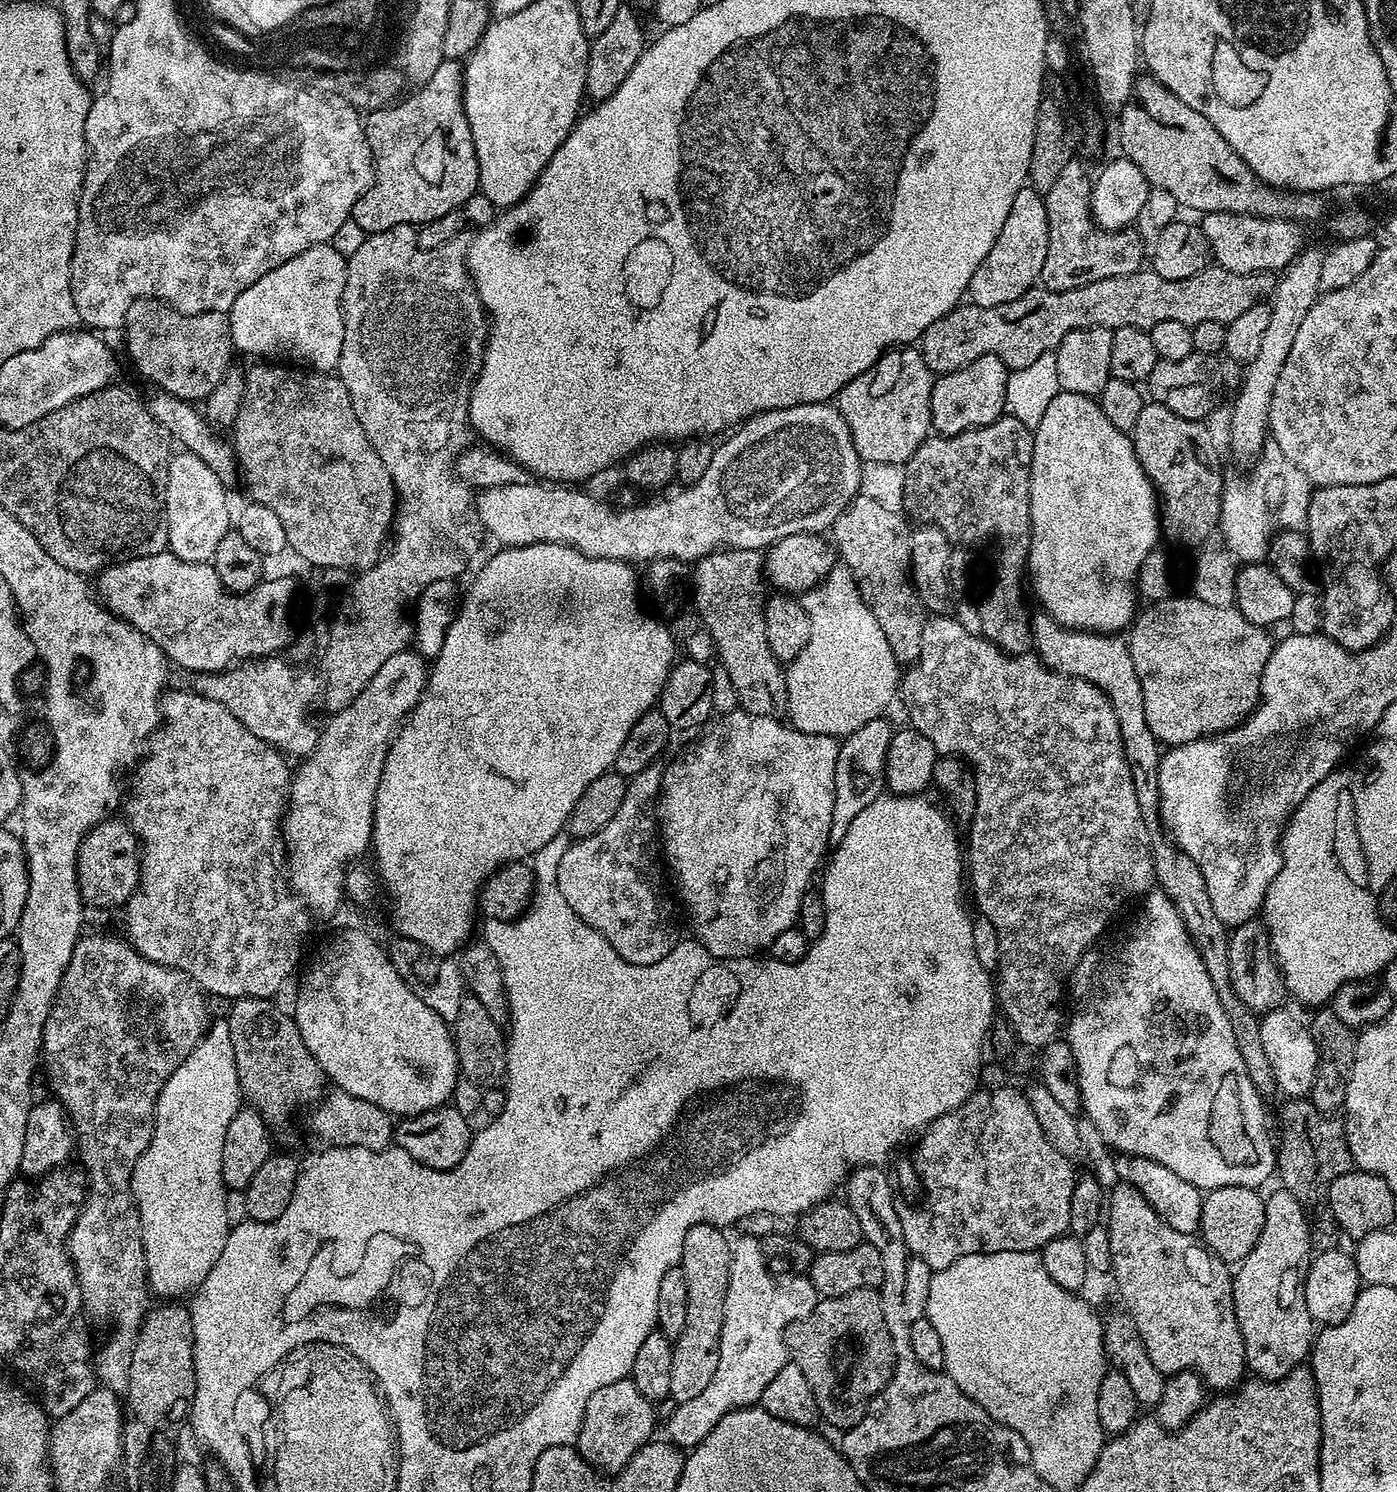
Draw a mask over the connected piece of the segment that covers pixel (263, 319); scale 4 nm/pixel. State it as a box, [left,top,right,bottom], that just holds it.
[227,243,348,373]

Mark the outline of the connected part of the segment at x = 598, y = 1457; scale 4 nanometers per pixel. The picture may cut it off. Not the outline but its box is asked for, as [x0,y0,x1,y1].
[574,1378,656,1473]

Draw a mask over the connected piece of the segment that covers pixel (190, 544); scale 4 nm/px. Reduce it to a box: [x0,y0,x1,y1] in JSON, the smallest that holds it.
[166,451,230,564]

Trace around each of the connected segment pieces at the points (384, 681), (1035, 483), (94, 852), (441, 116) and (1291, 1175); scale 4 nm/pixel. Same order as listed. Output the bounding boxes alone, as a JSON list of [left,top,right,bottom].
[[282,650,430,917],[1026,392,1158,634],[76,819,140,909],[352,60,480,233],[1278,1098,1354,1250]]

